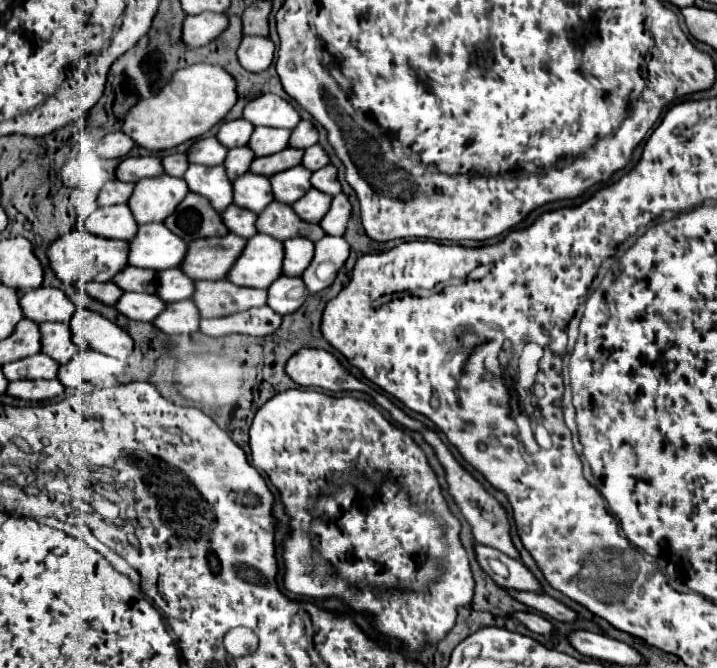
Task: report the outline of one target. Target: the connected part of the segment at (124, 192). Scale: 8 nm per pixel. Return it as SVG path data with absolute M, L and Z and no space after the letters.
M120 180L108 182L100 192L100 204L102 206L124 204L130 200L132 192L134 192L134 184L130 184L130 182L120 182Z

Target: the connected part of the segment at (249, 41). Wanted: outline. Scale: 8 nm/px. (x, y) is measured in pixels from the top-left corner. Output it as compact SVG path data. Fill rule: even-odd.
M244 36L238 48L238 56L246 70L262 72L274 60L274 42L268 36Z

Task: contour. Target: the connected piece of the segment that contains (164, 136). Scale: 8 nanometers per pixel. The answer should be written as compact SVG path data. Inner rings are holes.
M192 64L180 68L172 76L170 84L160 90L160 94L132 106L126 114L122 132L128 132L138 146L144 146L152 152L174 148L186 140L202 136L214 124L222 122L236 100L236 82L230 72L224 72L224 68L214 64Z

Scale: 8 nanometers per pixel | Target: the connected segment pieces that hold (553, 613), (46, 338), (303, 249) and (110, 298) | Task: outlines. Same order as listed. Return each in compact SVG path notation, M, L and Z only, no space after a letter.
M508 590L516 600L520 600L522 604L526 604L528 608L532 610L538 610L546 616L550 616L552 620L560 620L560 622L576 622L578 620L578 614L568 608L566 604L558 602L556 598L548 596L548 594L534 594L534 592L512 592Z
M68 322L40 324L40 332L42 332L42 352L54 358L58 364L66 364L68 360L72 360L72 356L80 352L80 346L74 344L72 340Z
M290 238L284 242L284 270L286 276L302 276L314 256L314 242L308 238Z
M88 282L88 284L82 286L82 290L88 296L92 296L92 298L96 298L96 300L108 304L108 306L114 306L116 300L120 300L120 296L122 296L122 290L114 282L104 282L104 284Z

